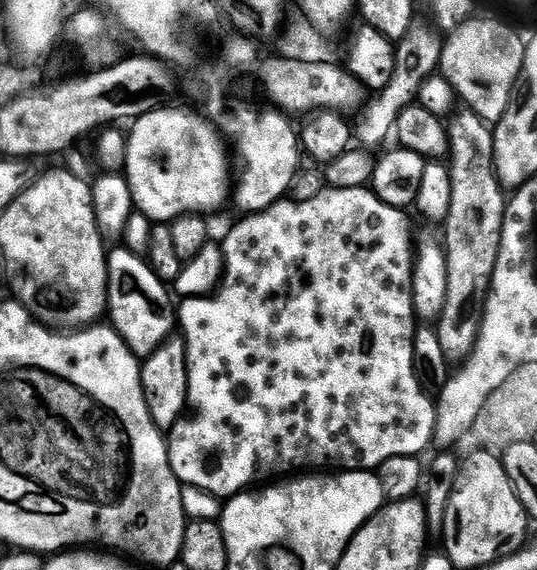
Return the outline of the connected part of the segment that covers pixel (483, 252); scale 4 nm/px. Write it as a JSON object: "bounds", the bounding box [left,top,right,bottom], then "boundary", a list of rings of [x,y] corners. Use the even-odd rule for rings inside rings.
{"bounds":[437,111,508,365],"boundary":[[[461,111],[450,120],[452,123],[446,124],[453,201],[449,201],[449,213],[441,227],[447,253],[447,292],[445,309],[437,320],[441,353],[451,365],[466,363],[475,348],[489,280],[499,256],[503,214],[507,212],[508,204],[495,177],[497,168],[492,128],[474,111]]]}

